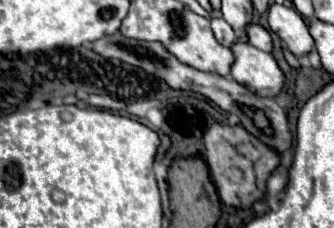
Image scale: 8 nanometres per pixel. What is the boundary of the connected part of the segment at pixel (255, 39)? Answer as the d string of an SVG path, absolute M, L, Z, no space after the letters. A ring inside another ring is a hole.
M248 25L248 27L244 27L244 31L246 31L246 37L248 37L250 45L254 45L254 47L258 47L262 51L268 51L268 53L272 51L270 33L264 27L260 27L260 25Z

